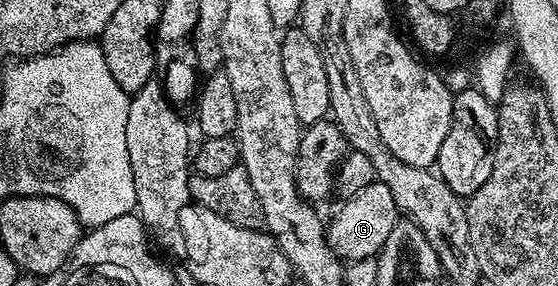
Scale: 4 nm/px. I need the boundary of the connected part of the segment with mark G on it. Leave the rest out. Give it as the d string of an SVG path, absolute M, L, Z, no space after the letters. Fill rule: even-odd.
M379 181L367 184L363 192L359 192L354 198L344 199L340 205L337 215L331 220L328 219L325 228L325 239L333 253L346 263L364 258L376 258L383 244L387 244L391 228L399 225L399 211L387 184Z

